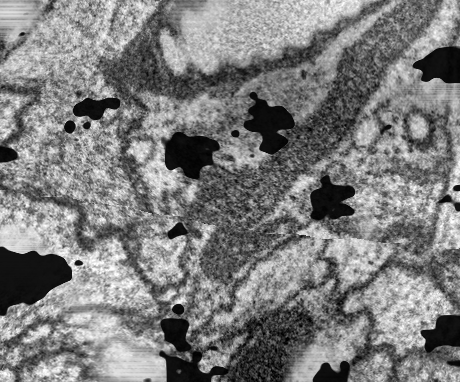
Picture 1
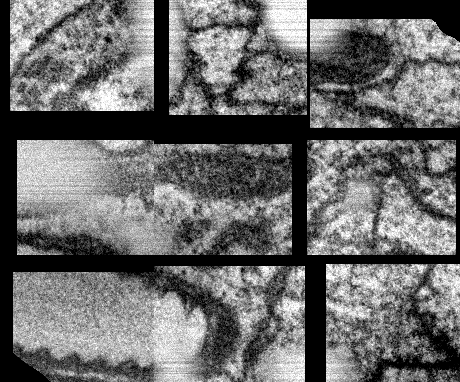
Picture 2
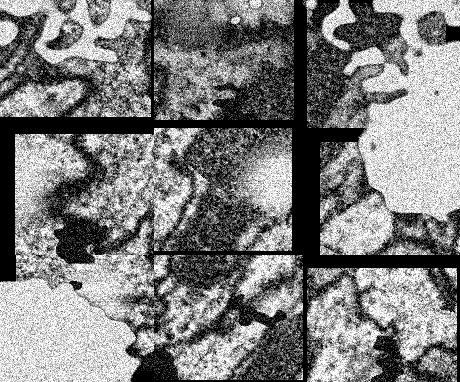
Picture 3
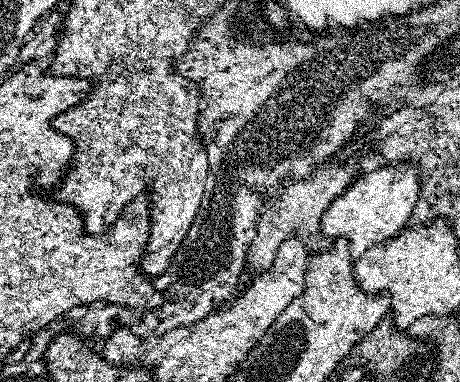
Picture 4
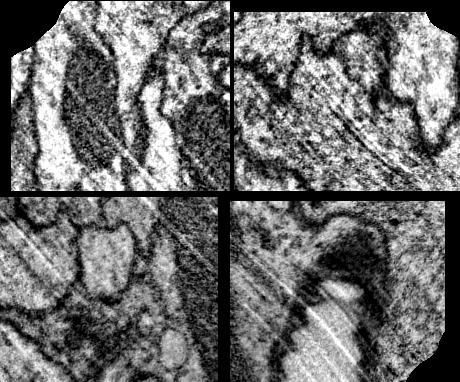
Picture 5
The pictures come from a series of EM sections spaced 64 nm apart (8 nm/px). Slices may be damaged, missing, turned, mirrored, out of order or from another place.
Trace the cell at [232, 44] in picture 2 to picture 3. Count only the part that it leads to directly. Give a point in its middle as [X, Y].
[367, 228]

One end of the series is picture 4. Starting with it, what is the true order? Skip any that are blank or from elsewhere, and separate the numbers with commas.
4, 3, 5, 1, 2

